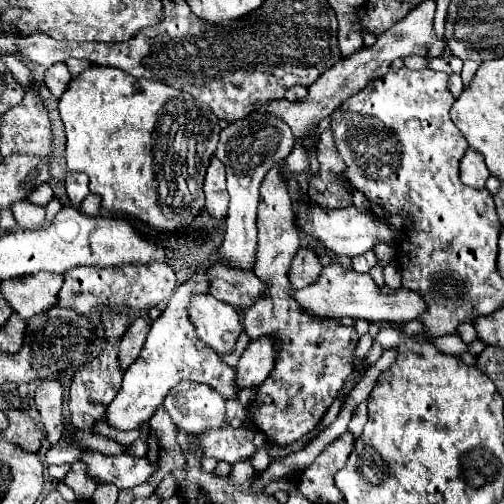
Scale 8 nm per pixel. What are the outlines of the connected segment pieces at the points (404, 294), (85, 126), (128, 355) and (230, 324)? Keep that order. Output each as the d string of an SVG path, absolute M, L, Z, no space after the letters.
M329 264L321 272L321 280L311 284L309 288L293 290L297 302L309 312L319 318L365 318L367 322L409 322L417 320L427 312L427 302L419 292L409 288L393 290L389 286L377 286L369 274L359 274L355 270L347 270L341 264Z
M91 66L87 70L83 70L79 76L75 76L65 94L59 98L59 114L61 114L61 120L65 124L65 132L67 132L67 170L69 172L85 172L89 176L89 190L93 194L99 194L101 196L101 204L105 210L109 212L123 212L123 214L131 214L147 224L151 224L153 228L159 228L159 230L181 230L181 228L187 228L195 214L199 214L205 206L205 196L203 196L203 180L205 180L205 170L209 166L209 158L213 156L215 152L215 146L217 146L217 140L219 140L219 118L213 116L213 110L205 104L205 102L199 102L195 100L193 96L185 94L185 92L179 92L167 84L161 84L161 82L151 82L151 80L141 80L141 78L135 78L131 74L125 74L123 70L119 68L103 68L103 66Z
M137 318L129 326L129 330L119 346L119 354L117 354L121 370L129 368L129 364L133 364L133 360L139 356L141 344L145 344L145 336L147 336L149 328L151 328L151 318Z
M193 294L187 306L189 320L193 322L197 336L219 354L233 352L235 338L243 326L237 320L237 312L231 304L225 304L211 294Z

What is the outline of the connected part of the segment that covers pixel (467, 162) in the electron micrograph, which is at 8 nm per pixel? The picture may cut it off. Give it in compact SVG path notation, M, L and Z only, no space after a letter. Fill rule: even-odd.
M467 150L461 158L461 182L471 188L483 188L489 178L489 170L485 168L483 156L477 150Z

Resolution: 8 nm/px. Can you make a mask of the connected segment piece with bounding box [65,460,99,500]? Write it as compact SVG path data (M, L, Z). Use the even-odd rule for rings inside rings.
M77 460L77 462L71 464L71 474L67 474L65 484L73 488L73 492L77 494L79 500L89 500L91 494L95 492L95 488L99 486L99 482L93 480L93 478L85 472L85 466L83 466L81 460Z

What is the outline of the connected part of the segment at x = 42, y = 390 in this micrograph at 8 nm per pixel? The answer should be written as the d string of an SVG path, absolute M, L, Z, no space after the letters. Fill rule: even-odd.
M43 380L37 382L35 394L33 394L35 406L41 412L43 428L49 436L51 444L57 444L63 434L63 386L59 380Z

